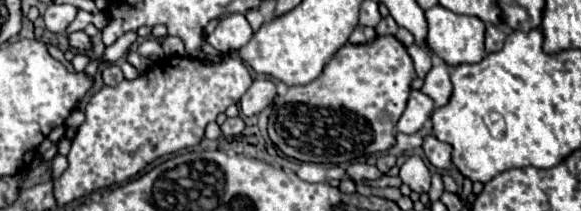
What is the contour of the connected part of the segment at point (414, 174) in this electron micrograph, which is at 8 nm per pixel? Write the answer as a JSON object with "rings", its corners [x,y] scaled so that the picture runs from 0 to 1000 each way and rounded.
{"rings":[[[707,735],[707,754],[690,782],[687,839],[714,915],[735,915],[742,886],[742,820],[721,735]]]}

